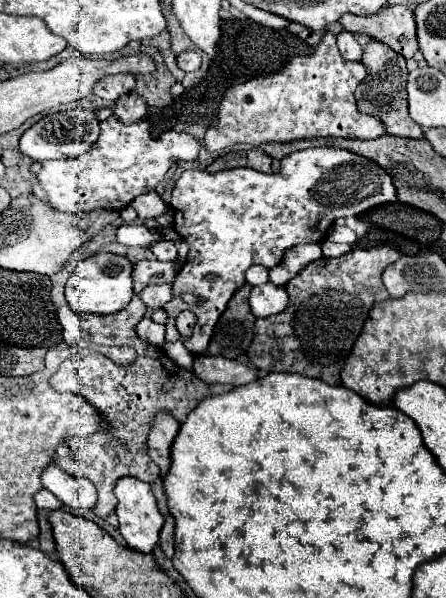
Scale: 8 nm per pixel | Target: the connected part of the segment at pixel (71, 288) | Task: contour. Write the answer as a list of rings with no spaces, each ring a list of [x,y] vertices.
[[[94,254],[78,264],[74,274],[68,278],[66,284],[66,298],[68,305],[74,312],[80,314],[114,314],[126,308],[132,292],[132,262],[126,256],[118,254]]]

